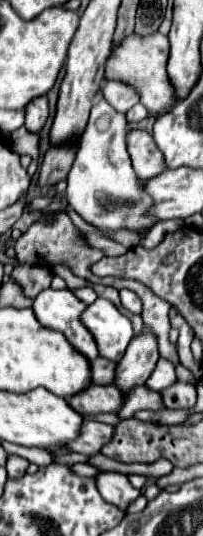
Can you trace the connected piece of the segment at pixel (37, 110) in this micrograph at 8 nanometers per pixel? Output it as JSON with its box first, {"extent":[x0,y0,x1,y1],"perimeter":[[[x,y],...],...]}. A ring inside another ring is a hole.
{"extent":[26,96,48,132],"perimeter":[[[46,96],[34,98],[34,102],[30,102],[30,106],[26,106],[26,130],[40,132],[46,118],[48,118],[48,100],[46,100]]]}

